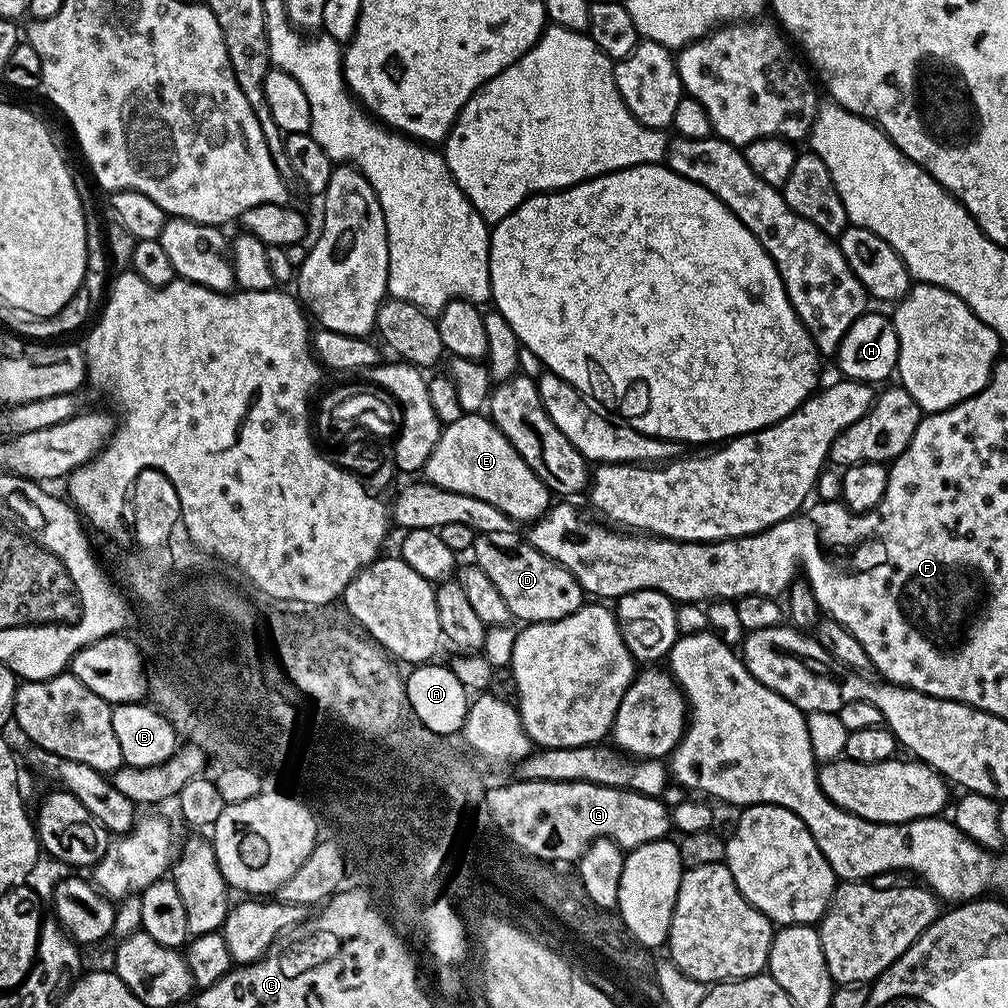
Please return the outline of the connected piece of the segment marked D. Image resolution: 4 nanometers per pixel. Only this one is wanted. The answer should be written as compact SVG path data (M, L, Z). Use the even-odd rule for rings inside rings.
M515 531L500 534L480 534L474 545L475 563L486 570L490 582L498 586L506 606L512 611L517 621L541 624L543 620L556 620L562 614L577 612L585 603L586 593L580 584L565 568L560 567L550 558L542 555L534 546L522 542ZM544 608L552 608L544 612Z

